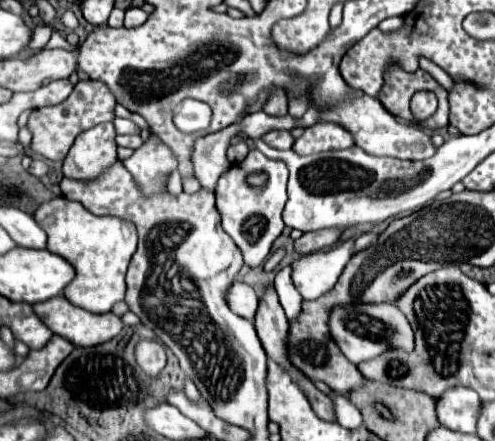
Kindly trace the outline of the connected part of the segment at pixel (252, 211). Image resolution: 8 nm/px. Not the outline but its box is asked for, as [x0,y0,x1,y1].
[216,150,288,268]

